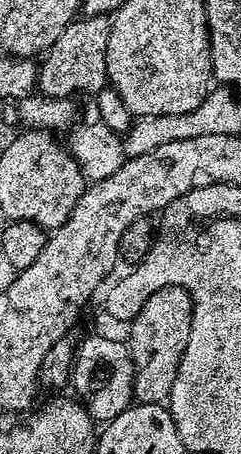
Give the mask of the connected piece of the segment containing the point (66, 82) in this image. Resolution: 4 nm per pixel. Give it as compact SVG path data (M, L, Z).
M86 16L85 21L74 19L70 25L63 27L59 39L51 43L44 54L37 74L36 88L46 97L72 98L75 93L96 95L100 89L106 88L107 78L107 39L109 38L110 18Z

